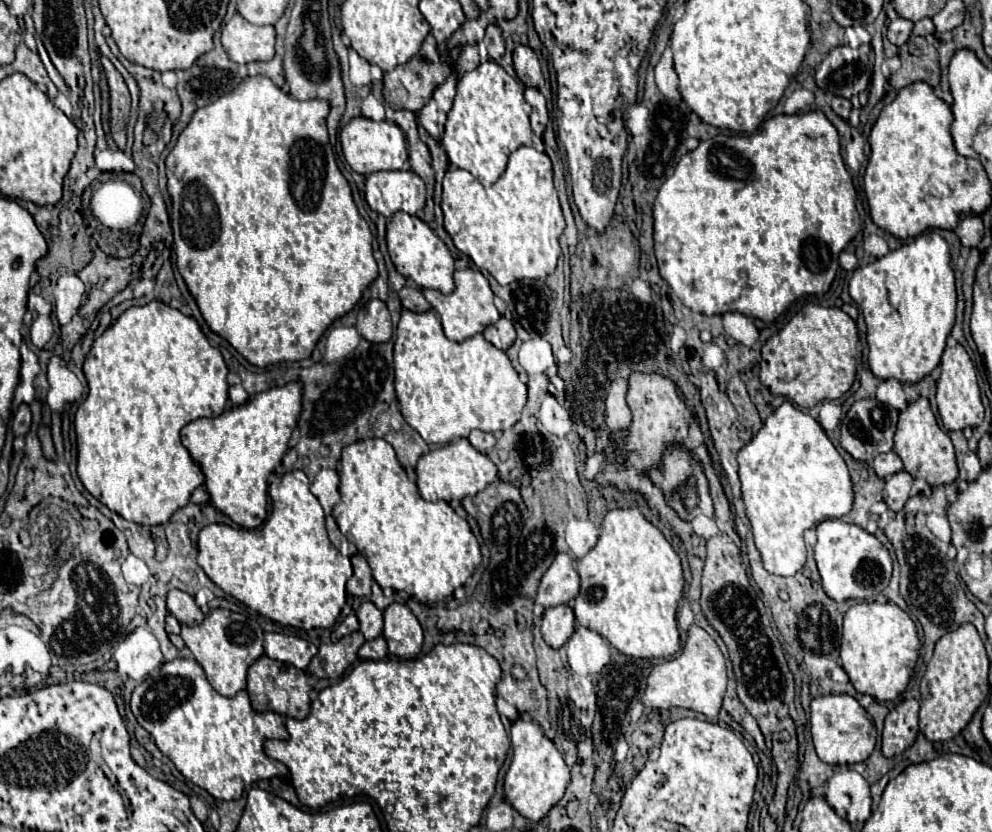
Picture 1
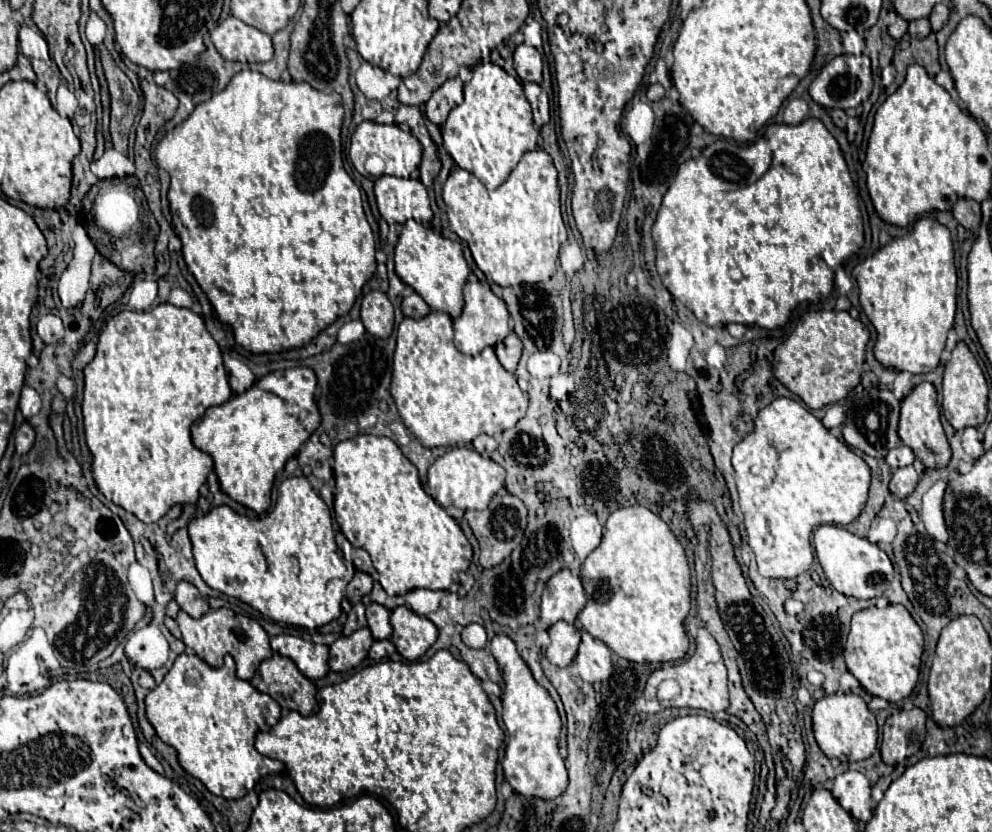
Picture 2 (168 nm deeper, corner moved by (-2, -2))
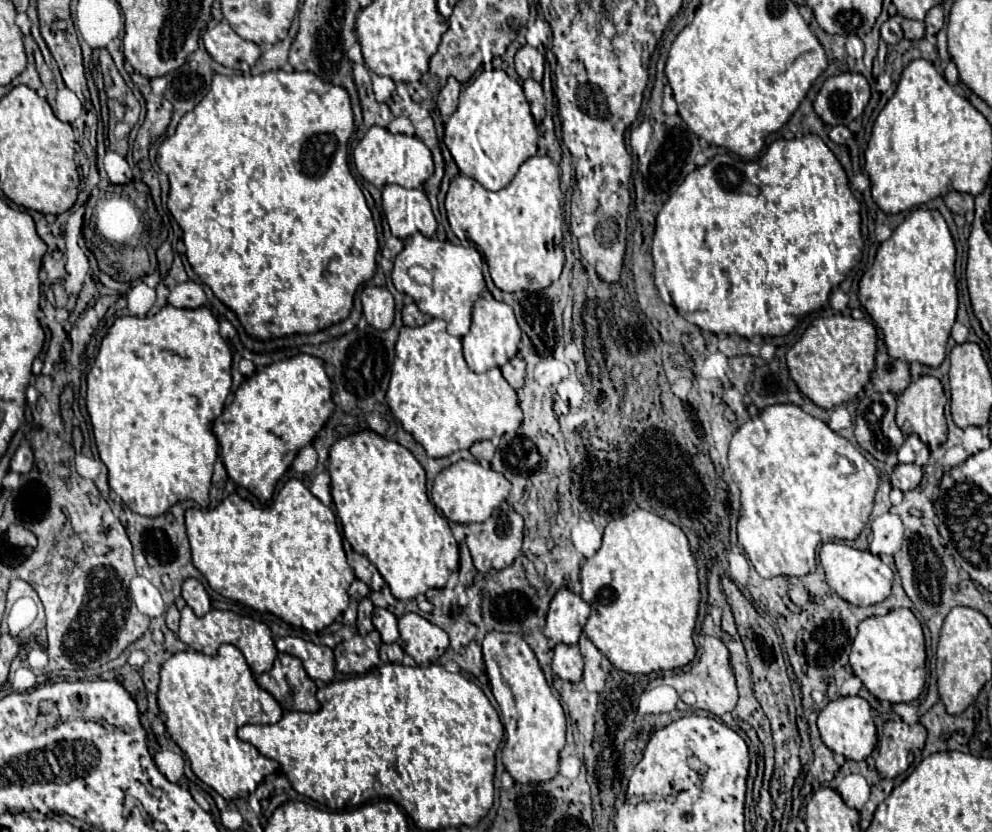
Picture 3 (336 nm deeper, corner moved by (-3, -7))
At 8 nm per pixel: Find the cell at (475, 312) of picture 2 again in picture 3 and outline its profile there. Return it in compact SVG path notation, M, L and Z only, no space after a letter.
M481 298L473 310L473 324L467 336L463 336L463 352L465 362L477 374L487 372L491 368L501 368L513 356L517 356L521 340L521 328L517 326L515 312L505 302L497 302L493 298Z

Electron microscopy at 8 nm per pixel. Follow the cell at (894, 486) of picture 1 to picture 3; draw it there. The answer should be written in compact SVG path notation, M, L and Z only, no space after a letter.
M897 464L893 474L891 474L891 486L907 492L907 490L917 488L921 478L923 478L921 466L917 466L917 464Z

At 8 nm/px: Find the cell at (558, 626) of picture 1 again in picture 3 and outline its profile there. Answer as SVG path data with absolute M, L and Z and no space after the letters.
M557 644L551 668L559 678L567 682L579 682L583 676L583 660L581 660L579 646Z

